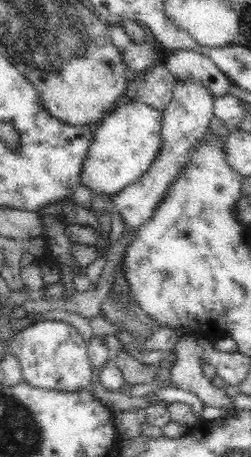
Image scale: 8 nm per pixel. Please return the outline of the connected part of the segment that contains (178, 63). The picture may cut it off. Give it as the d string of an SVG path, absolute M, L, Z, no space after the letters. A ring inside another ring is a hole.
M173 50L165 69L179 83L199 83L216 99L229 93L232 83L215 67L208 56L192 50Z

